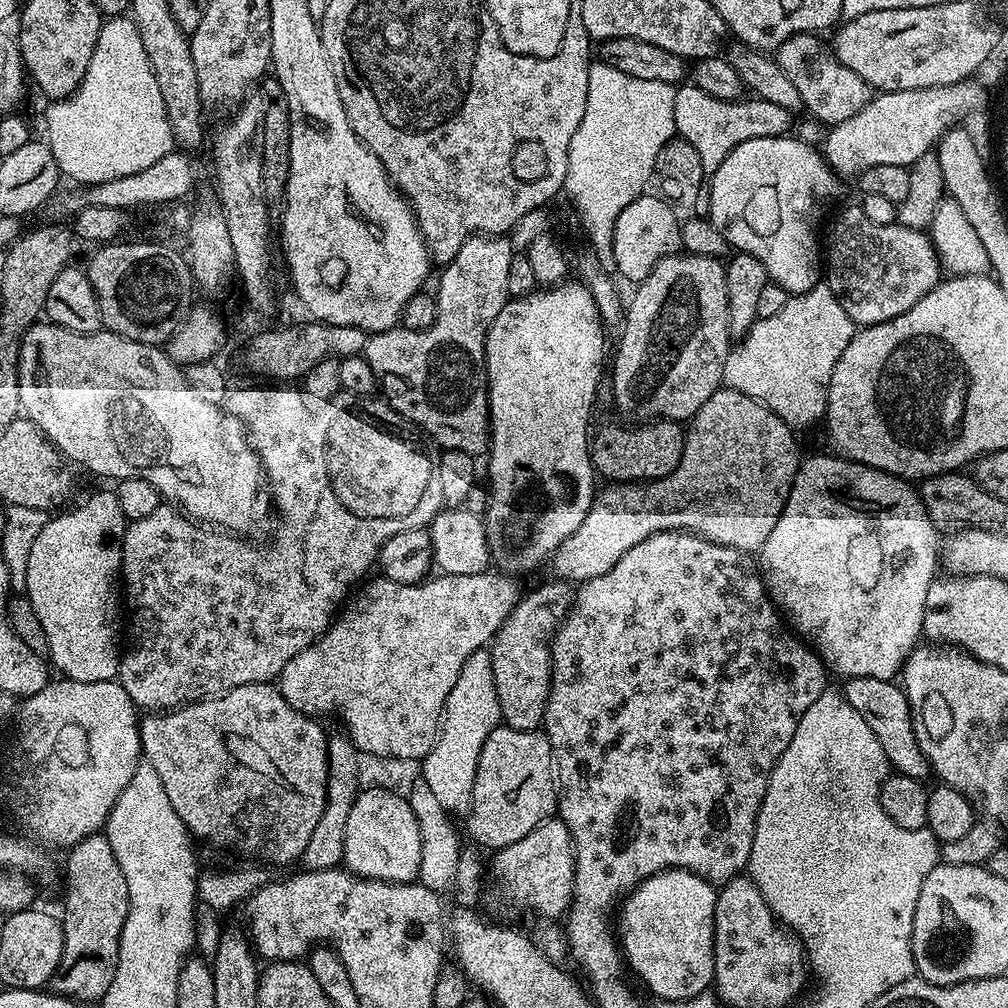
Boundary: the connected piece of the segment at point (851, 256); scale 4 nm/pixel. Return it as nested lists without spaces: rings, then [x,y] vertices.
[[[860,206],[838,213],[832,224],[828,248],[826,244],[826,286],[857,326],[884,324],[890,318],[898,318],[898,314],[906,314],[906,310],[910,310],[914,302],[930,294],[941,282],[940,268],[942,269],[942,261],[927,231],[919,232],[897,223],[878,226],[870,222],[870,218],[866,218],[864,209]]]

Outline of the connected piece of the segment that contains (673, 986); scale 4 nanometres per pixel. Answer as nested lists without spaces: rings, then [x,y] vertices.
[[[670,868],[667,872],[659,872],[653,876],[647,876],[640,881],[627,896],[624,897],[618,908],[618,944],[622,949],[623,959],[627,967],[636,971],[636,976],[656,995],[657,1001],[661,1000],[689,1000],[700,996],[713,987],[716,975],[714,974],[714,906],[716,905],[717,889],[708,880],[704,880],[698,874],[687,872],[684,868]]]

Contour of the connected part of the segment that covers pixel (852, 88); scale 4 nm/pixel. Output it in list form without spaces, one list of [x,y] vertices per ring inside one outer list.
[[[800,32],[791,36],[782,46],[776,49],[774,59],[780,65],[782,74],[794,82],[798,89],[800,103],[809,108],[825,126],[833,126],[853,118],[874,96],[873,89],[850,66],[844,66],[836,59],[835,52],[827,43],[820,41],[819,35],[810,32]]]

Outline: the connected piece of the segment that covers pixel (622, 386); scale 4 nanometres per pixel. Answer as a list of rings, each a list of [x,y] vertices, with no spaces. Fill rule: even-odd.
[[[691,254],[661,255],[651,265],[648,277],[637,283],[632,301],[627,301],[626,311],[622,316],[624,333],[620,336],[620,345],[616,348],[616,361],[611,361],[612,396],[616,399],[616,408],[624,416],[629,416],[632,422],[651,422],[653,420],[675,420],[677,422],[691,421],[696,412],[724,384],[724,363],[730,351],[730,318],[728,317],[728,298],[726,296],[726,264],[723,259],[714,256],[693,256]]]

